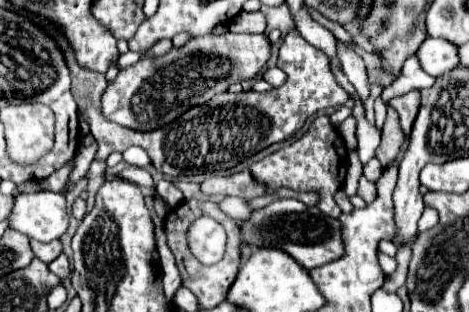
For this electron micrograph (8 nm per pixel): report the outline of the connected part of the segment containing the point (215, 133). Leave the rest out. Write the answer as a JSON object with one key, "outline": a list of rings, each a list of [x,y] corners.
{"outline":[[[292,30],[280,46],[278,68],[288,74],[284,86],[272,92],[250,90],[246,94],[242,92],[242,94],[216,96],[210,104],[196,106],[194,110],[182,114],[178,120],[150,132],[140,132],[108,122],[100,114],[100,96],[106,88],[104,74],[86,70],[76,60],[68,64],[72,72],[72,94],[74,100],[78,102],[80,118],[90,122],[90,132],[98,142],[96,160],[106,160],[114,150],[124,152],[130,146],[140,146],[150,154],[156,170],[168,176],[200,174],[204,170],[216,170],[216,168],[234,168],[236,164],[268,148],[270,144],[294,136],[312,114],[326,108],[342,106],[350,100],[348,92],[336,82],[336,76],[330,68],[330,58],[320,48],[308,44],[298,34],[298,30]]]}

